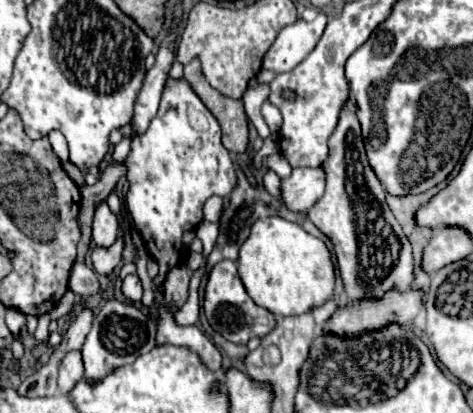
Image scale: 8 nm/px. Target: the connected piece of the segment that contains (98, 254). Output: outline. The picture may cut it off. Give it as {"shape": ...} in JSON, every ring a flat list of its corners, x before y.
{"shape":[[118,239,112,247,108,249,102,249,102,247,96,247,92,251,92,263,94,263,94,269,96,273,100,275,110,275,116,265,120,263,122,259,122,239]]}

